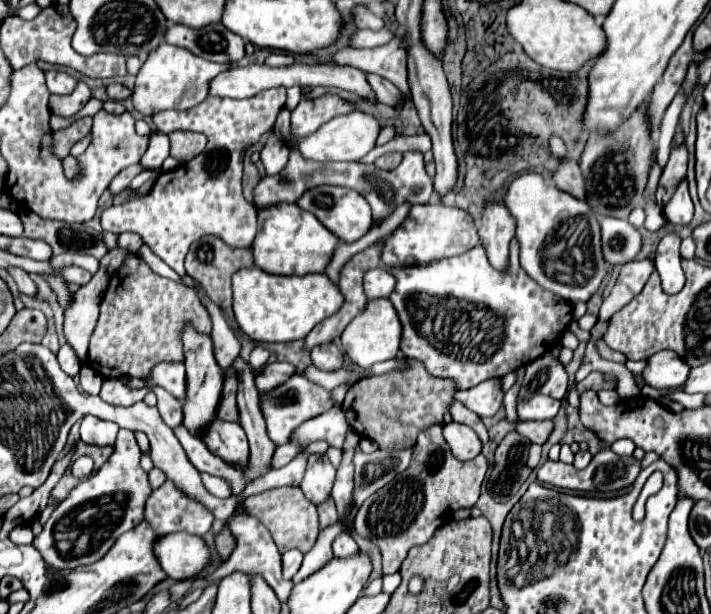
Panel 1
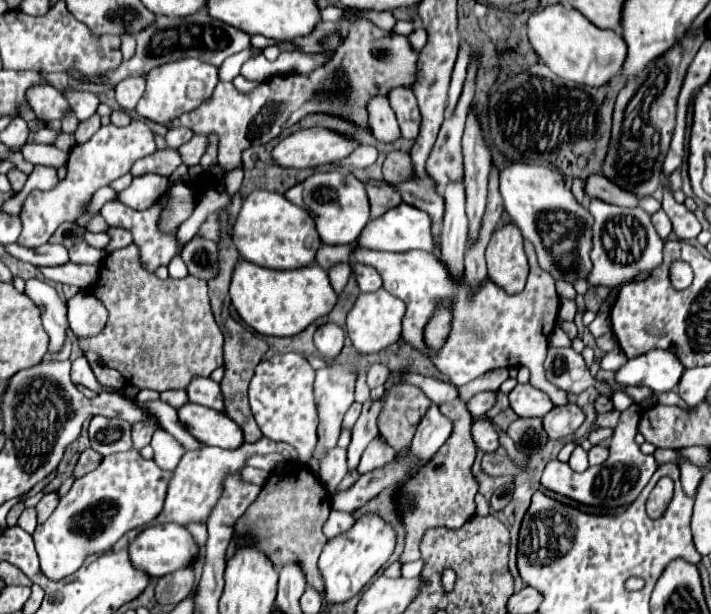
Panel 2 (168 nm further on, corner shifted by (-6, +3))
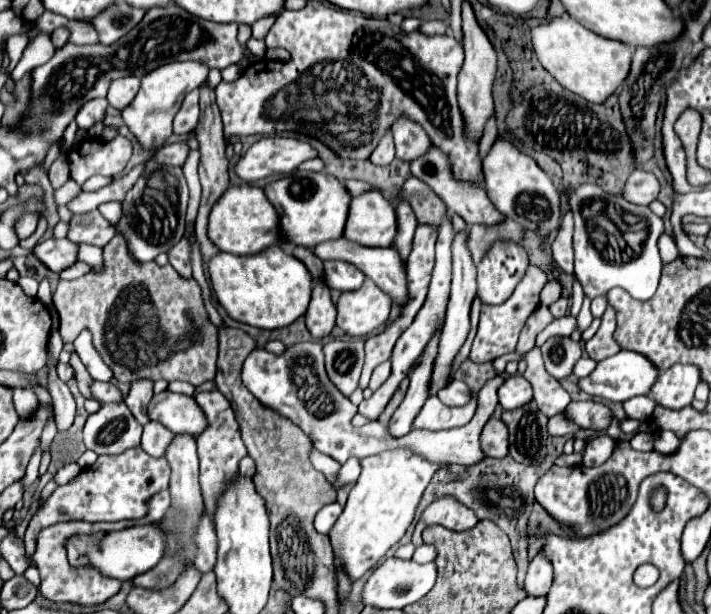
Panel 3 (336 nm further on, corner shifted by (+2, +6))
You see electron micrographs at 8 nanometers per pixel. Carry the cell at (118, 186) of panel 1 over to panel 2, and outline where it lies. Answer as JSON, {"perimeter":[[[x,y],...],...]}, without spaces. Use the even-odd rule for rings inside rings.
{"perimeter":[[[164,149],[164,151],[156,151],[156,153],[148,155],[148,157],[138,159],[138,161],[132,165],[130,173],[132,173],[134,177],[146,175],[146,173],[156,173],[156,175],[170,177],[172,171],[174,171],[180,163],[182,163],[182,159],[180,159],[178,151],[168,151],[168,149]]]}

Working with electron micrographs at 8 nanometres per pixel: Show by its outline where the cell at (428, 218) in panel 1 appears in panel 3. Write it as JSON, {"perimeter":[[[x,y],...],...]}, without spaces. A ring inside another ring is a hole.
{"perimeter":[[[376,190],[352,196],[344,238],[362,246],[390,246],[396,236],[394,206]]]}

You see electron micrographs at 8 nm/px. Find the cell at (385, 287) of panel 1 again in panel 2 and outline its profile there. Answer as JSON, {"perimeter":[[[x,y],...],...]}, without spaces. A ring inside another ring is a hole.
{"perimeter":[[[356,263],[356,265],[352,265],[352,269],[356,273],[356,281],[358,281],[358,287],[360,287],[362,293],[378,291],[382,287],[382,277],[380,277],[380,273],[374,267]]]}

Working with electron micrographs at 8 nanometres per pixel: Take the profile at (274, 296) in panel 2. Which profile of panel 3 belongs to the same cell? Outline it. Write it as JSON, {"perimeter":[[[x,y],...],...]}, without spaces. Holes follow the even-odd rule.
{"perimeter":[[[280,246],[258,252],[256,256],[218,252],[208,260],[208,276],[218,302],[232,320],[266,330],[284,328],[300,318],[312,294],[312,278],[306,266]]]}

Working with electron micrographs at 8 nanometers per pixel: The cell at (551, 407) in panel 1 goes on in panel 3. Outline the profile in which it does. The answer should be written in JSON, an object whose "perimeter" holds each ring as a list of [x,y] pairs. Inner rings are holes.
{"perimeter":[[[516,374],[504,380],[504,384],[498,388],[498,398],[500,398],[500,406],[510,410],[528,404],[528,400],[532,400],[534,394],[530,382],[524,376]]]}

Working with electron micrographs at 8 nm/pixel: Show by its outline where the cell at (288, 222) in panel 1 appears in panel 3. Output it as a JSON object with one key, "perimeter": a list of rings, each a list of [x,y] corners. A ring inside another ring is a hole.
{"perimeter":[[[240,184],[240,186],[226,188],[226,192],[220,196],[220,200],[210,210],[208,238],[222,252],[230,252],[236,256],[258,254],[274,244],[282,244],[282,240],[278,238],[276,210],[264,196],[264,190],[252,184]]]}

